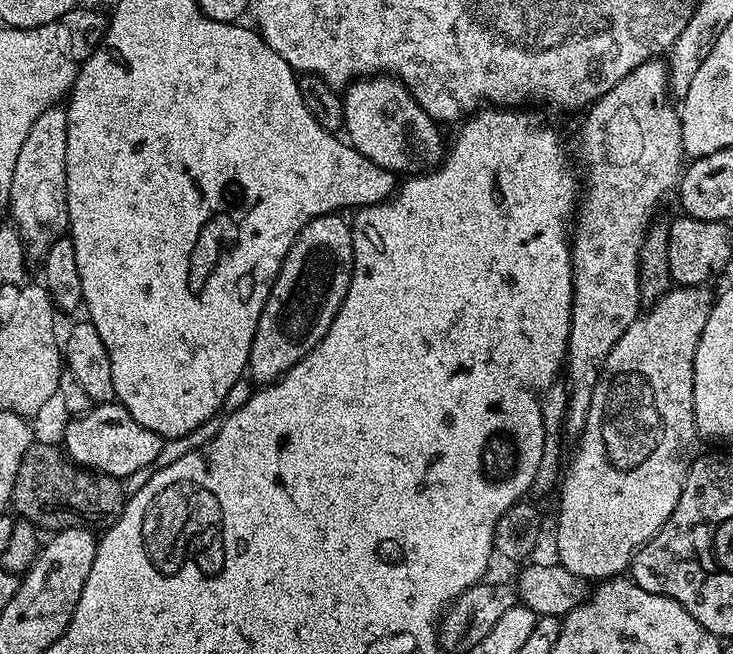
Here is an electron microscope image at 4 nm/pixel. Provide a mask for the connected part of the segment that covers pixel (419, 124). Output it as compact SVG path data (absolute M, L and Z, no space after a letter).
M377 74L371 78L361 78L358 80L353 80L351 84L348 85L346 91L343 93L343 106L344 106L344 124L343 131L348 132L347 139L350 141L353 148L357 148L360 153L366 158L370 158L370 162L374 162L378 166L388 169L389 172L394 172L397 174L403 174L403 172L408 172L404 174L412 174L417 170L423 169L425 166L436 166L439 165L442 159L442 148L440 152L440 132L438 129L437 121L430 118L430 114L426 114L426 110L422 110L422 106L416 104L416 99L413 98L408 92L408 88L405 84L396 79L395 76L391 74Z

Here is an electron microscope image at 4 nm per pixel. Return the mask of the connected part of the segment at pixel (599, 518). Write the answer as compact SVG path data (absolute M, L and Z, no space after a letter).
M683 286L673 287L654 307L647 309L643 314L636 317L636 320L628 327L626 334L622 334L622 338L618 338L618 342L614 346L614 350L610 350L610 354L604 360L604 365L600 367L600 377L598 382L594 386L594 394L590 398L590 410L586 414L586 426L579 434L578 439L575 441L576 453L572 456L572 461L567 461L566 470L568 466L568 473L563 473L562 479L558 484L558 493L560 492L560 513L556 516L556 556L555 559L566 570L570 570L570 574L575 576L583 576L585 580L589 582L603 582L609 578L616 578L621 575L620 572L629 567L632 563L632 556L638 549L644 545L647 540L656 533L656 531L663 526L666 522L666 518L672 516L674 506L678 506L678 498L682 494L682 486L686 482L688 477L688 468L692 464L694 459L694 453L697 451L696 440L698 441L698 433L696 431L696 419L694 418L694 354L698 350L698 338L702 338L702 330L706 330L706 318L710 318L710 310L714 303L713 293L708 293L709 289L704 286L697 286L695 288L685 288Z

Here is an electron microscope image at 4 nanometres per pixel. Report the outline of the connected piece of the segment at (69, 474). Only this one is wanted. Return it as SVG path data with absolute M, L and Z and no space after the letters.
M35 442L26 450L14 480L11 511L19 519L35 524L40 530L56 530L61 527L60 504L84 520L97 520L101 526L107 526L117 520L123 514L126 503L120 485L121 477L73 466L65 459L57 445L56 448L52 444Z

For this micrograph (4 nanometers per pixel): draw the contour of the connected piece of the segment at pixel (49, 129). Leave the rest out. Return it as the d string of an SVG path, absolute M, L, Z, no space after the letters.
M50 106L38 114L38 122L30 126L26 142L18 153L18 162L14 166L14 178L6 185L8 208L12 211L11 223L18 230L24 243L24 251L32 262L43 261L44 255L58 242L58 238L68 232L68 203L66 202L66 134L68 133L68 114L63 107Z

